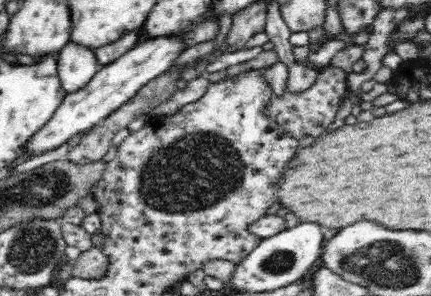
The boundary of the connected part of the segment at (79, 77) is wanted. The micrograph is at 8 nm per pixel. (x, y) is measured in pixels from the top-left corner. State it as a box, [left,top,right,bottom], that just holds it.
[56,42,98,93]

